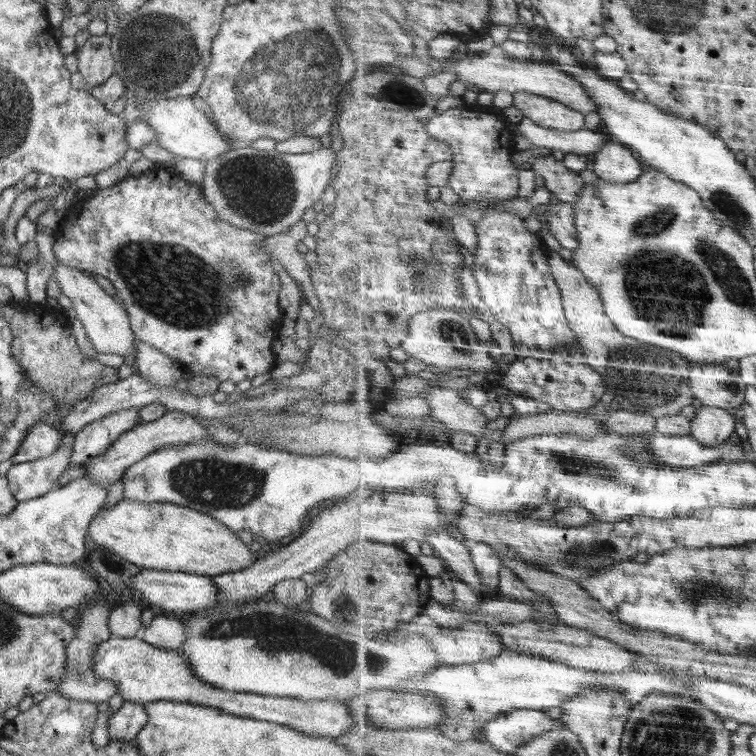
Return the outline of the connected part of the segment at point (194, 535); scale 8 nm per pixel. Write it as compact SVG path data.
M124 498L110 509L95 515L90 521L87 538L89 545L102 547L121 559L128 560L128 563L136 564L136 567L140 569L165 572L184 572L213 577L245 570L258 558L258 554L252 553L249 546L242 543L235 532L230 531L227 526L219 523L215 518L193 508L172 503L151 502L146 504Z

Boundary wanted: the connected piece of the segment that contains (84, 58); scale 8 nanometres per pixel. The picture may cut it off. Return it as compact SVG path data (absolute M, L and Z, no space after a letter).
M107 34L90 37L76 48L78 72L86 80L86 88L100 86L115 73L115 60L110 50L111 37Z

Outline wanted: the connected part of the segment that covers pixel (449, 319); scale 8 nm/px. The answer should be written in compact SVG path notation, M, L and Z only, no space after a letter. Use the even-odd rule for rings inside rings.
M434 310L424 312L410 322L411 333L404 342L404 350L408 352L410 360L420 358L426 365L440 366L440 368L464 368L466 374L480 374L488 372L496 366L492 352L482 346L480 338L474 333L470 320L454 310Z

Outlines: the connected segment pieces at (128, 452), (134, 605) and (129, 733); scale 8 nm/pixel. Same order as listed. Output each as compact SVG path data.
M166 411L158 420L146 424L138 424L134 429L124 432L104 451L103 455L90 457L83 467L85 475L102 486L109 487L123 476L126 468L137 463L160 447L193 443L198 439L212 439L210 432L192 415L182 411Z
M128 600L123 605L113 606L108 617L108 628L114 637L136 637L142 629L142 607L138 600Z
M124 701L121 708L109 717L109 740L135 744L137 734L147 720L148 715L142 704Z

